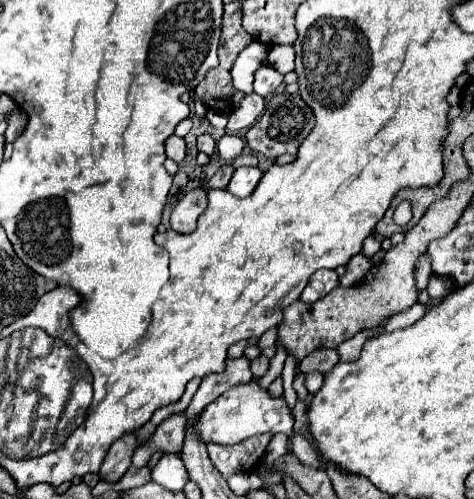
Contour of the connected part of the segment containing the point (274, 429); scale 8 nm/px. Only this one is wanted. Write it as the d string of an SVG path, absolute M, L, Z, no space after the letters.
M251 380L247 384L239 384L235 388L229 388L223 396L219 396L213 404L209 404L203 414L199 416L195 424L197 434L203 438L203 442L217 442L217 444L237 444L245 438L259 436L265 432L277 434L283 432L293 440L293 452L299 460L303 460L309 466L323 466L317 458L317 452L309 444L309 440L301 434L293 432L293 416L289 412L289 406L283 396L273 398L267 388L261 388L257 380Z

